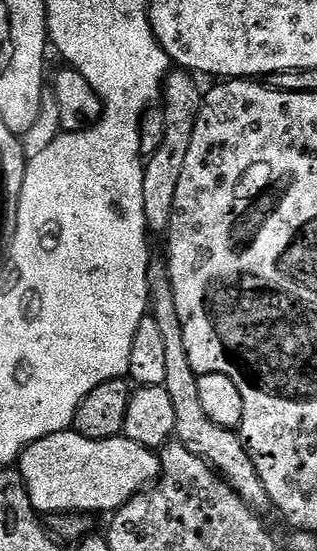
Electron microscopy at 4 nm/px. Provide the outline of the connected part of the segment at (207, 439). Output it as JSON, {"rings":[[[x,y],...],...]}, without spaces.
{"rings":[[[149,261],[148,264],[148,300],[150,316],[158,323],[166,351],[166,380],[164,387],[170,392],[170,400],[174,407],[176,424],[175,441],[181,442],[194,456],[198,456],[207,466],[212,467],[223,478],[224,483],[246,504],[257,512],[264,512],[272,506],[270,496],[266,496],[266,487],[262,485],[262,476],[258,468],[254,468],[254,460],[244,447],[244,440],[236,430],[222,428],[222,424],[214,424],[206,411],[202,409],[200,393],[198,393],[198,375],[190,368],[190,360],[186,357],[186,339],[182,336],[182,320],[178,320],[178,304],[174,304],[174,288],[168,275],[167,261]]]}

